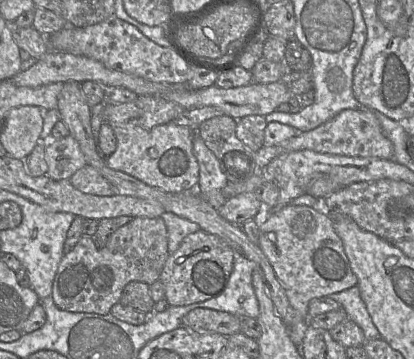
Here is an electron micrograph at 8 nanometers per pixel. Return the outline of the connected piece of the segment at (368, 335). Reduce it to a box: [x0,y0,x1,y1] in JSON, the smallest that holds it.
[327,285,381,341]

